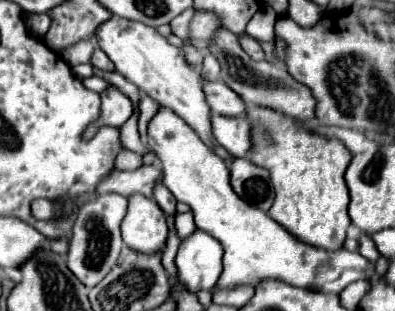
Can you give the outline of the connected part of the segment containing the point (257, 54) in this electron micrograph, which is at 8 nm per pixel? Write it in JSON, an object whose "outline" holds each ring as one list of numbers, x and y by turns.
{"outline":[[241,34,241,36,239,36,239,44,241,44,241,48,243,48,253,60,263,60,263,58,265,58,265,52,261,50,261,44,259,44,257,40,253,40,251,36]]}

